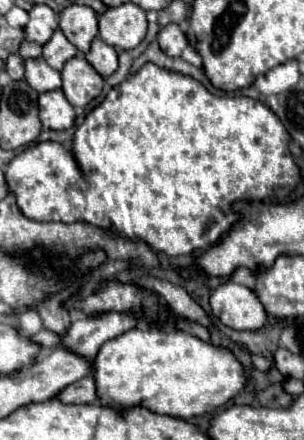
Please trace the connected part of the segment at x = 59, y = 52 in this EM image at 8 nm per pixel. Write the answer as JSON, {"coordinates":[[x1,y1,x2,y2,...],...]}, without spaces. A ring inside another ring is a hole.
{"coordinates":[[58,29,58,31,54,31,54,35,52,35,52,39,44,45,44,59,46,59,46,63,50,65,50,67,54,67,54,69,62,69,62,65,68,61,68,59,72,59,72,57,76,57,78,55,78,49,64,37,64,33]]}

